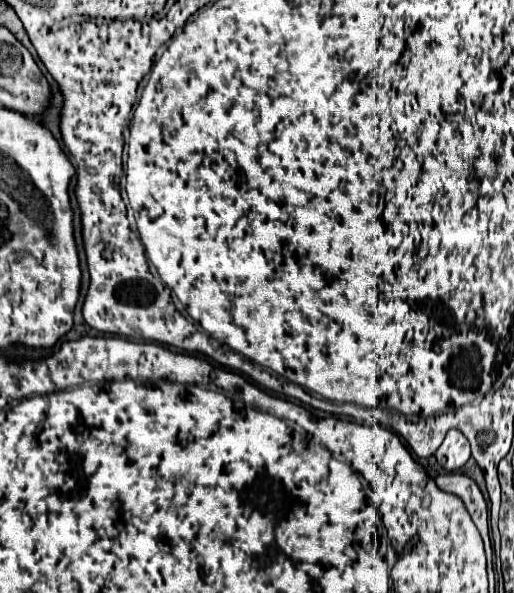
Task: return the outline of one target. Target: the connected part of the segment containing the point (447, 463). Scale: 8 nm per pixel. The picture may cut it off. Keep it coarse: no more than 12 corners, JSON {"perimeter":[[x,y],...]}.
{"perimeter":[[451,429],[437,449],[439,465],[457,471],[471,457],[469,441]]}

